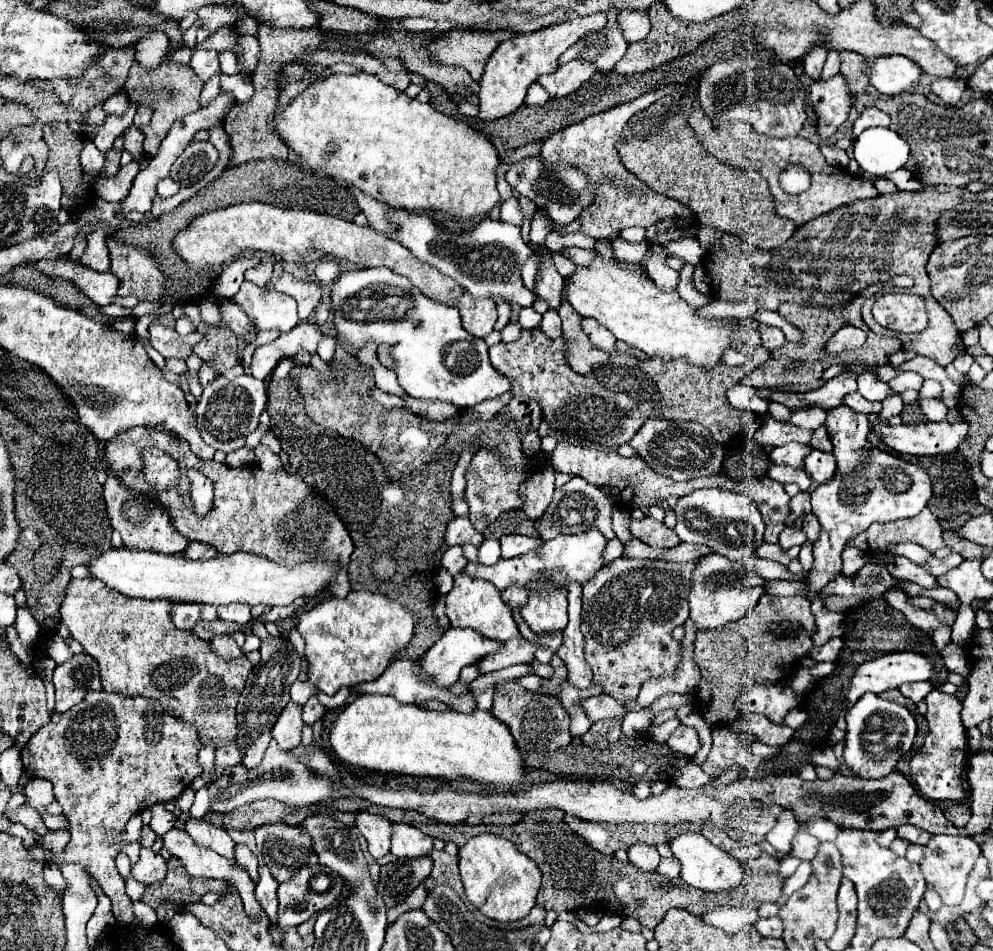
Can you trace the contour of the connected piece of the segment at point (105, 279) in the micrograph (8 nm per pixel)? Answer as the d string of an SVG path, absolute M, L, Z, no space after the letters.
M72 258L40 260L34 264L34 268L42 270L48 276L58 276L74 282L90 300L94 300L100 306L110 304L112 298L118 294L120 280L112 272L94 272L80 262L74 262Z

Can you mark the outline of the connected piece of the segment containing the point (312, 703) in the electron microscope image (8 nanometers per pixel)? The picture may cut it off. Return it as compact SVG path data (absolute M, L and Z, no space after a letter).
M310 698L306 704L304 704L304 724L312 726L316 720L320 720L324 716L326 708L318 702L318 698Z

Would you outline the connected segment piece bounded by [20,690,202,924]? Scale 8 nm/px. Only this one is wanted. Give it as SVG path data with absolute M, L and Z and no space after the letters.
M88 692L80 704L70 708L64 714L52 714L50 724L42 726L22 748L22 764L28 776L46 778L54 784L54 796L64 808L66 818L70 820L70 842L66 852L56 852L52 856L54 864L82 864L86 870L98 880L104 894L112 900L112 912L116 920L124 920L126 924L134 922L132 904L124 890L124 880L116 870L114 858L118 852L140 852L140 842L122 844L122 832L126 822L150 808L158 802L170 802L188 788L188 784L202 774L202 766L198 762L198 752L202 744L198 740L198 732L194 724L178 720L170 716L158 700L146 700L142 696L122 696Z

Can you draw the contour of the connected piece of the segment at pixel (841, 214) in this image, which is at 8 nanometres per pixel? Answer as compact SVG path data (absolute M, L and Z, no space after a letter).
M938 186L938 188L930 188L930 190L918 190L918 192L896 190L894 194L880 194L880 196L874 196L874 198L870 198L870 200L858 200L858 202L854 202L854 204L844 204L842 208L836 208L834 212L828 212L826 216L818 216L818 218L810 220L810 224L804 224L802 228L798 228L798 230L792 234L792 238L790 238L786 244L782 244L782 248L776 248L776 250L770 250L770 252L762 252L762 250L758 250L758 248L750 248L750 244L746 244L746 242L740 242L738 246L732 246L732 248L714 248L714 250L710 250L710 252L706 254L706 258L704 258L704 262L702 262L702 264L706 266L708 276L710 276L710 290L712 290L712 296L722 298L722 300L752 300L752 296L754 296L756 302L758 302L760 306L768 308L768 310L778 310L778 304L782 304L782 302L798 302L798 304L814 304L814 306L832 306L832 304L842 304L842 302L844 302L846 298L850 298L854 292L860 292L860 290L864 290L864 288L870 286L870 284L886 282L886 280L890 280L890 278L896 276L896 274L908 274L908 276L914 278L914 285L909 290L909 293L922 296L926 299L928 327L924 329L924 332L918 332L918 334L898 334L898 338L902 340L902 346L904 346L906 350L914 350L916 354L928 356L928 358L932 358L934 362L938 362L940 366L946 366L946 364L950 364L958 354L966 352L966 346L964 346L964 342L962 342L962 334L958 332L958 328L954 328L954 322L950 315L932 297L930 292L930 279L924 266L926 266L926 262L928 262L930 252L932 252L934 246L936 246L936 242L934 242L934 240L936 240L936 236L934 236L934 232L936 232L936 218L940 216L942 210L958 207L962 200L966 200L966 196L972 196L972 194L966 192L966 188L954 188L954 186Z

